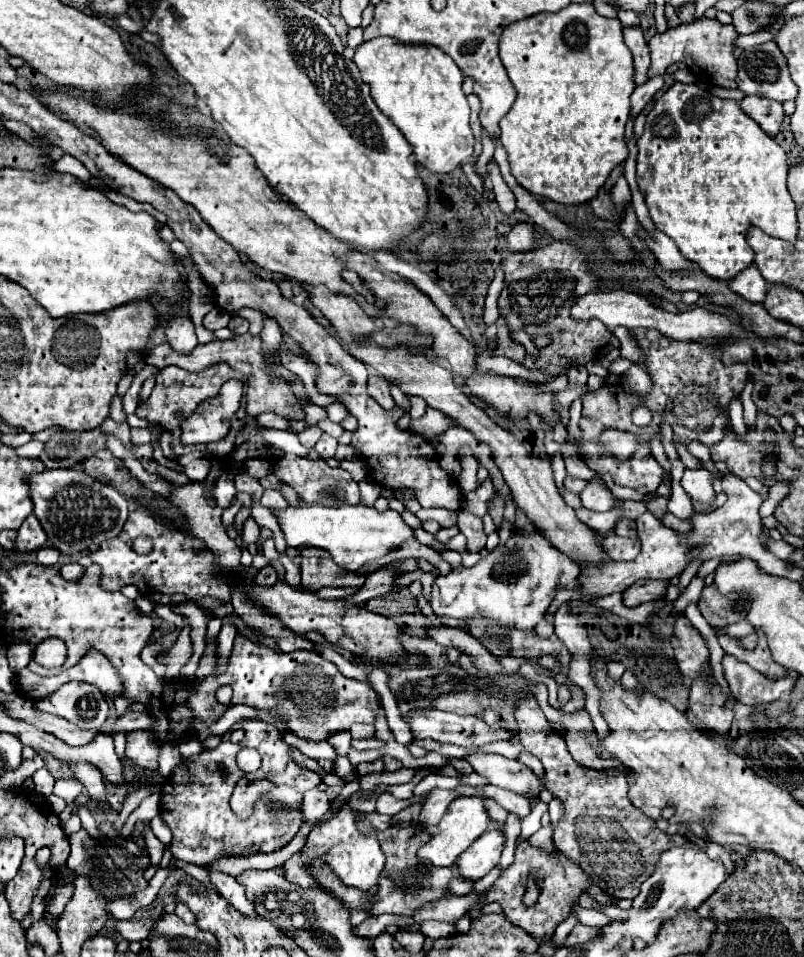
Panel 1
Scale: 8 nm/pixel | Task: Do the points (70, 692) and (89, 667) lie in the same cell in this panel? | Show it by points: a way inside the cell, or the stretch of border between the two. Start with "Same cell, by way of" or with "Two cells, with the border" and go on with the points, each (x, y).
Two cells, with the border (71, 681), (77, 680), (83, 683), (88, 683), (89, 685), (94, 685), (97, 689), (99, 689), (101, 693), (103, 693), (105, 697)

